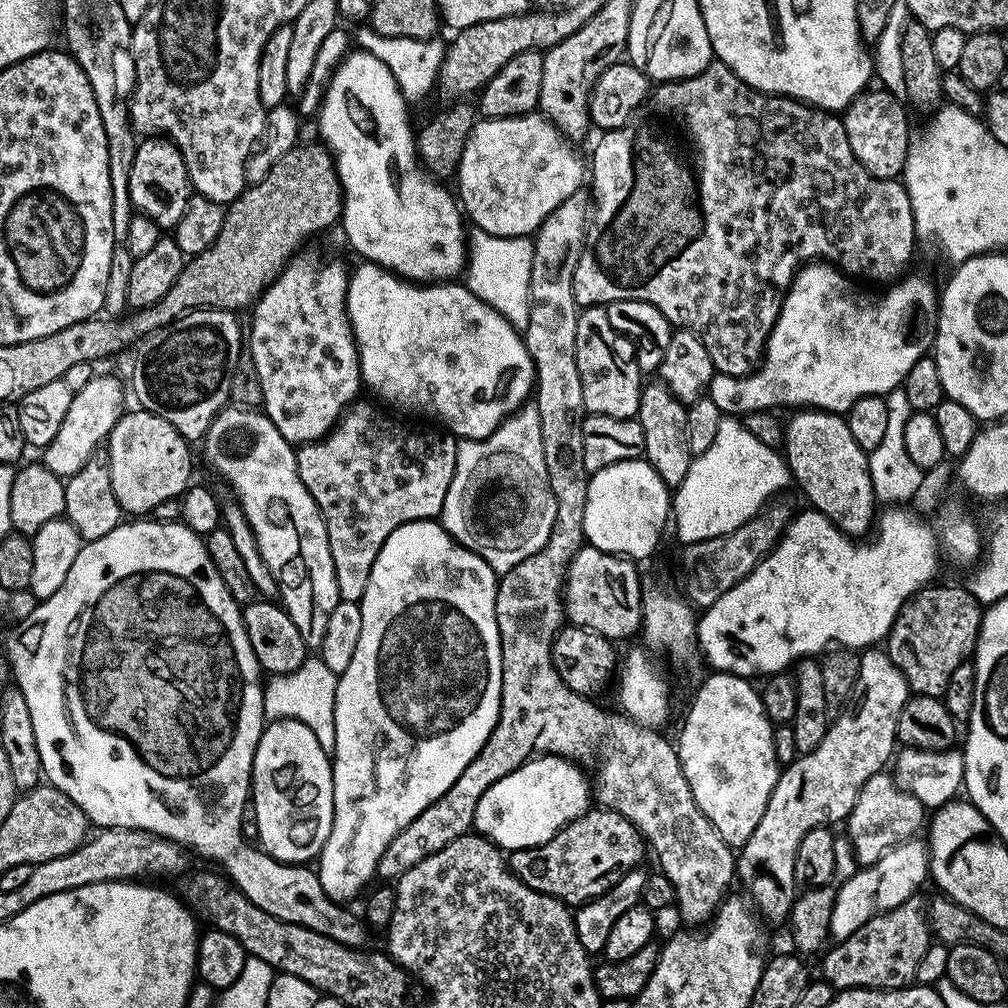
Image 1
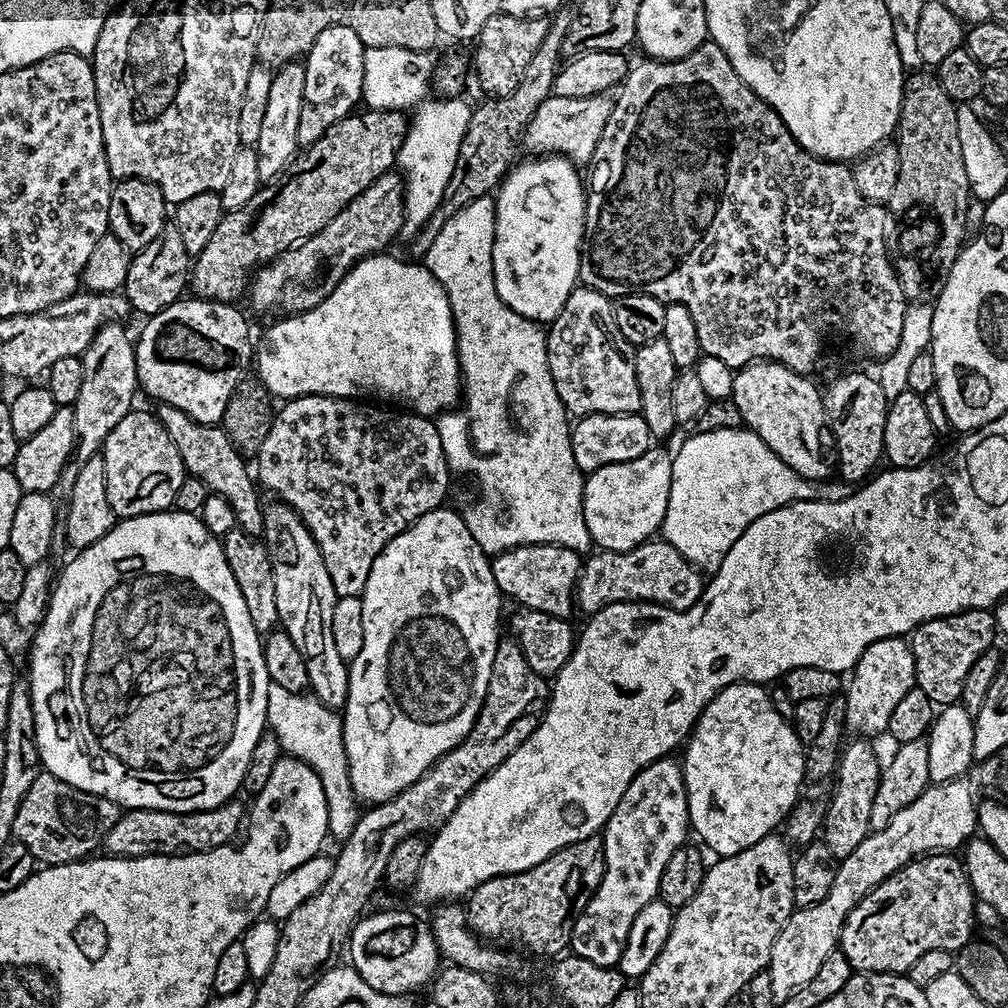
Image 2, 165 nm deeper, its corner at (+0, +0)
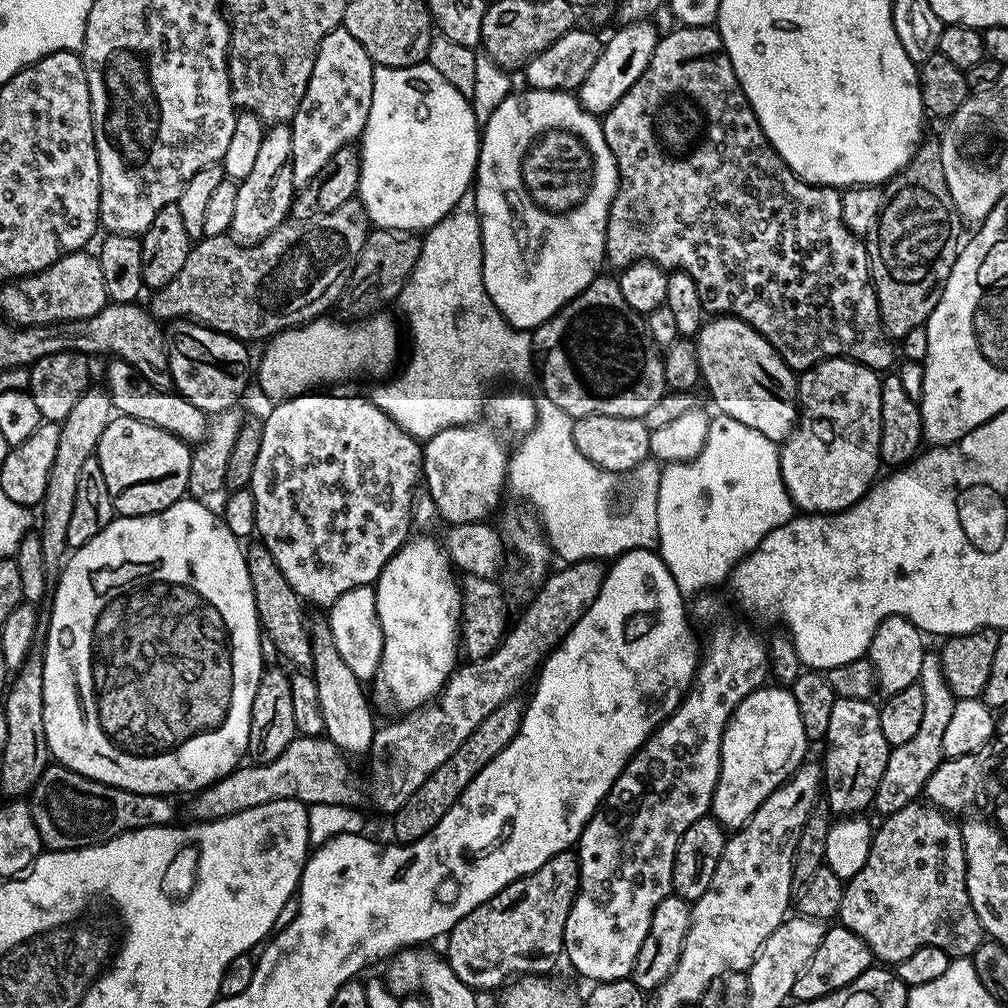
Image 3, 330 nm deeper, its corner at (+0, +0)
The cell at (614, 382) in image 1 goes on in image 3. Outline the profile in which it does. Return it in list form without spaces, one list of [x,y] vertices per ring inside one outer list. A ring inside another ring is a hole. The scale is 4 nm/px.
[[[597,275],[596,279],[590,282],[590,286],[586,286],[586,290],[579,292],[574,299],[567,304],[566,307],[554,313],[549,320],[539,324],[531,333],[532,351],[534,353],[535,363],[540,368],[540,384],[544,387],[543,395],[553,404],[558,406],[558,410],[562,410],[570,418],[579,418],[582,416],[617,416],[618,418],[644,418],[647,413],[655,406],[666,393],[666,385],[664,382],[664,361],[661,353],[658,351],[657,345],[653,344],[651,336],[648,335],[648,329],[645,321],[642,319],[641,313],[635,312],[634,309],[626,302],[626,298],[622,298],[622,290],[620,289],[620,281],[615,275],[604,276]]]

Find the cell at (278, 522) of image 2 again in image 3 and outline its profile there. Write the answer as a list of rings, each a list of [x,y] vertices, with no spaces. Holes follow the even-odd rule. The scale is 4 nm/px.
[[[313,627],[312,633],[312,667],[318,686],[318,700],[322,702],[324,731],[327,739],[334,742],[340,751],[355,758],[369,751],[372,739],[378,727],[377,721],[372,721],[372,708],[364,697],[365,685],[354,674],[342,658],[338,658],[338,650],[334,646],[332,636],[327,627]]]

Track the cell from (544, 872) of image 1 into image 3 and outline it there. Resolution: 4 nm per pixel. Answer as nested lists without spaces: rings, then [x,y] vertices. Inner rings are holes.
[[[572,850],[554,854],[538,870],[515,880],[452,927],[446,937],[448,965],[474,990],[499,989],[513,974],[551,973],[556,959],[561,959],[566,918],[579,891],[579,855]]]

